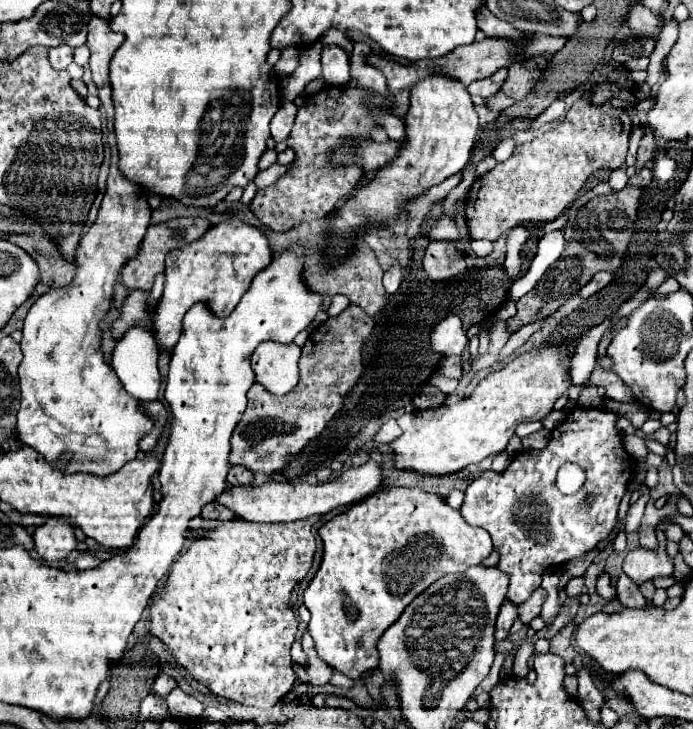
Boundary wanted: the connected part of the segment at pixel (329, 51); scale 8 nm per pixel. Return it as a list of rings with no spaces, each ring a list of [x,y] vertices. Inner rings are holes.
[[[325,45],[321,51],[323,65],[323,81],[327,85],[341,85],[349,79],[349,57],[337,45]]]

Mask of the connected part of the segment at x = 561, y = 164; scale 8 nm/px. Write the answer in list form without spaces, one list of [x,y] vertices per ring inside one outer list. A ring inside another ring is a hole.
[[[577,99],[559,125],[515,147],[507,161],[497,163],[471,185],[465,203],[465,221],[471,241],[497,241],[511,227],[557,219],[575,201],[591,173],[625,165],[631,129],[631,117],[625,109],[615,109],[611,103],[593,105]]]

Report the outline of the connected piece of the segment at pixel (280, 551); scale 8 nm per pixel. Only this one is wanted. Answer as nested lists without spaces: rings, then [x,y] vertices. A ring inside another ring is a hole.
[[[311,517],[311,519],[303,519],[303,521],[295,521],[295,523],[261,523],[261,525],[247,523],[243,519],[233,519],[227,523],[219,523],[215,529],[209,529],[205,537],[193,541],[193,545],[187,549],[187,553],[181,553],[181,557],[171,567],[165,587],[153,595],[153,599],[149,603],[149,631],[147,633],[161,639],[167,645],[167,649],[171,651],[171,655],[175,657],[177,665],[181,665],[195,681],[207,685],[213,695],[227,697],[227,699],[243,703],[243,705],[271,709],[291,691],[291,687],[295,683],[295,671],[293,671],[293,661],[291,661],[289,651],[291,651],[291,645],[297,635],[297,619],[293,615],[289,597],[291,597],[293,587],[309,573],[309,569],[313,565],[315,537],[313,537],[311,529],[319,519],[321,517]]]

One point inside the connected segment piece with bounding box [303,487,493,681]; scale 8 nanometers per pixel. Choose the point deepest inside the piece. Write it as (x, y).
(381, 553)

